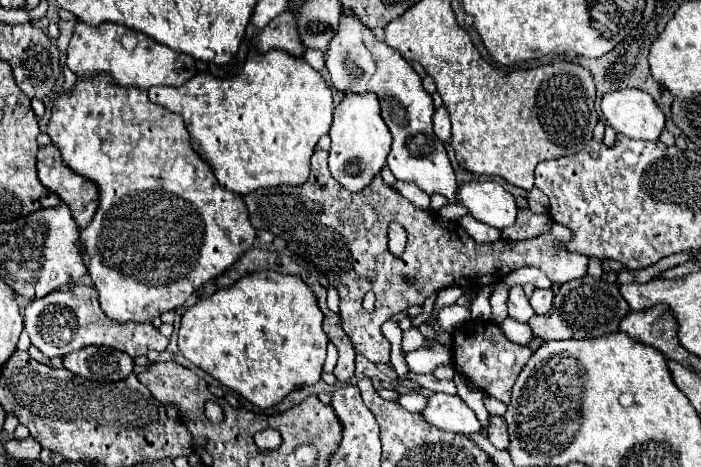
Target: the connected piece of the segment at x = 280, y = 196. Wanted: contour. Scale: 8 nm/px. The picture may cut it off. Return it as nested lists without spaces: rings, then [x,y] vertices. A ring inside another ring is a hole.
[[[315,149],[311,157],[311,175],[307,183],[293,187],[293,185],[279,185],[279,187],[269,187],[269,189],[259,189],[255,193],[249,193],[243,197],[251,215],[251,223],[255,229],[267,229],[275,233],[277,237],[283,237],[287,241],[287,247],[303,257],[305,261],[313,261],[313,267],[321,271],[327,281],[337,289],[341,297],[341,323],[345,333],[355,345],[355,351],[363,353],[369,361],[373,363],[389,363],[389,353],[391,353],[391,343],[385,339],[381,333],[381,325],[391,319],[395,313],[405,313],[407,307],[411,305],[423,305],[427,297],[433,293],[457,285],[463,291],[477,291],[481,287],[489,287],[497,281],[501,281],[509,271],[525,267],[525,265],[535,265],[539,267],[553,283],[565,283],[571,279],[579,279],[587,273],[587,263],[589,259],[577,253],[569,253],[565,249],[555,249],[553,239],[561,241],[571,241],[573,231],[561,223],[553,223],[549,231],[533,237],[533,239],[523,239],[523,241],[495,241],[495,243],[475,243],[467,231],[461,229],[453,221],[443,221],[439,215],[433,211],[425,211],[415,207],[411,201],[403,199],[399,191],[393,187],[385,185],[381,175],[377,175],[371,181],[371,187],[365,187],[359,193],[343,191],[339,183],[331,177],[327,169],[327,151]],[[391,221],[399,221],[403,229],[407,231],[407,247],[401,257],[395,257],[387,249],[387,227]],[[373,291],[377,301],[375,301],[375,311],[367,313],[363,309],[363,297]]]

